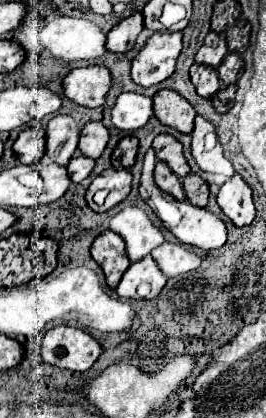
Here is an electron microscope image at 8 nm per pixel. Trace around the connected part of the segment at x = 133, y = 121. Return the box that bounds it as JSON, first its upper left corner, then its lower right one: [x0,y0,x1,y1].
[111,92,153,130]

